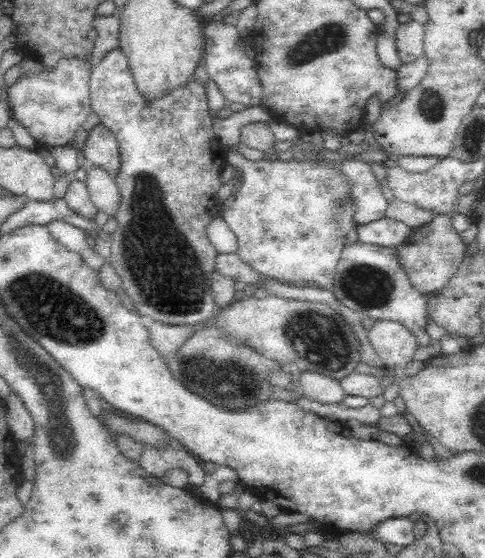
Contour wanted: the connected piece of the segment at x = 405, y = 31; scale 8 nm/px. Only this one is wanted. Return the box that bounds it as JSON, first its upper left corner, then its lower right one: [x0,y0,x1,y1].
[395,20,424,65]

